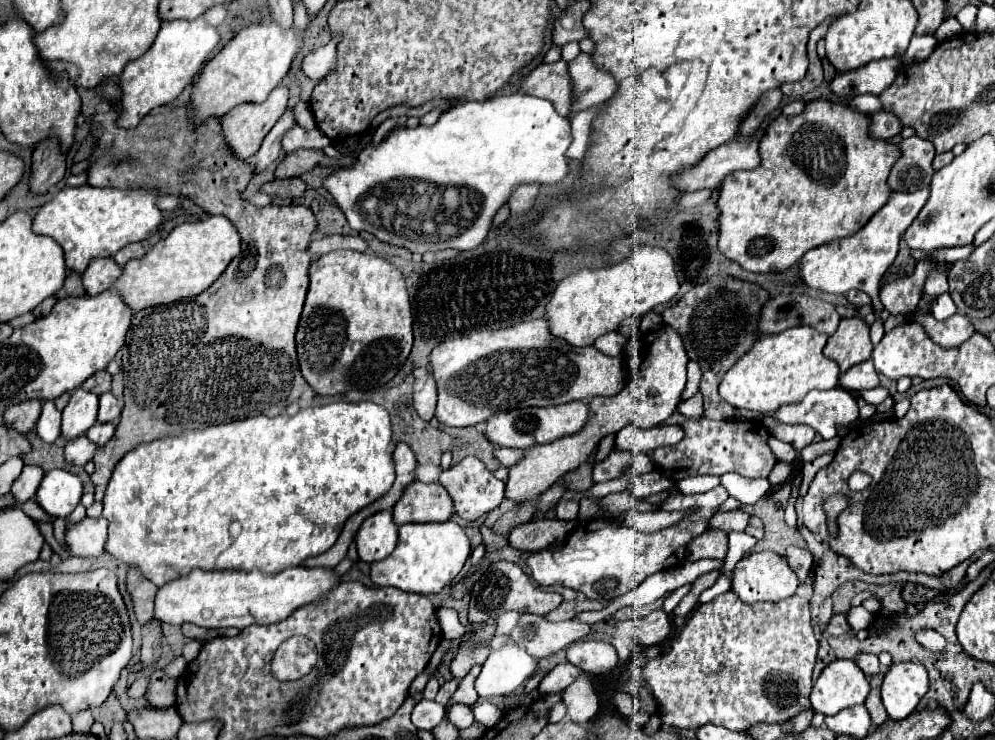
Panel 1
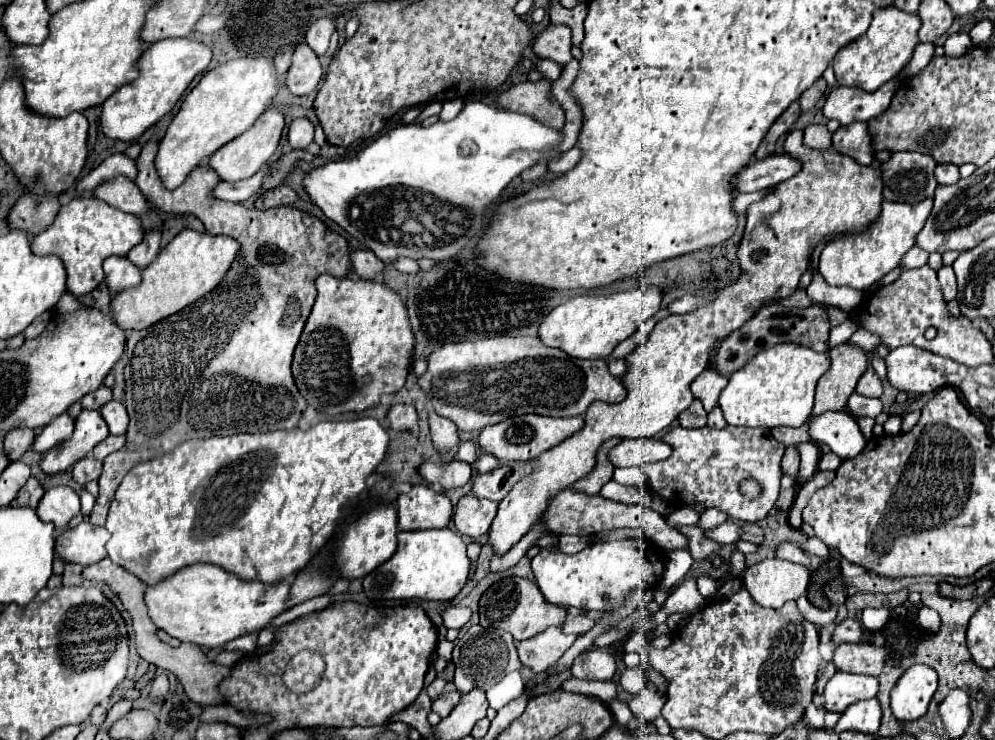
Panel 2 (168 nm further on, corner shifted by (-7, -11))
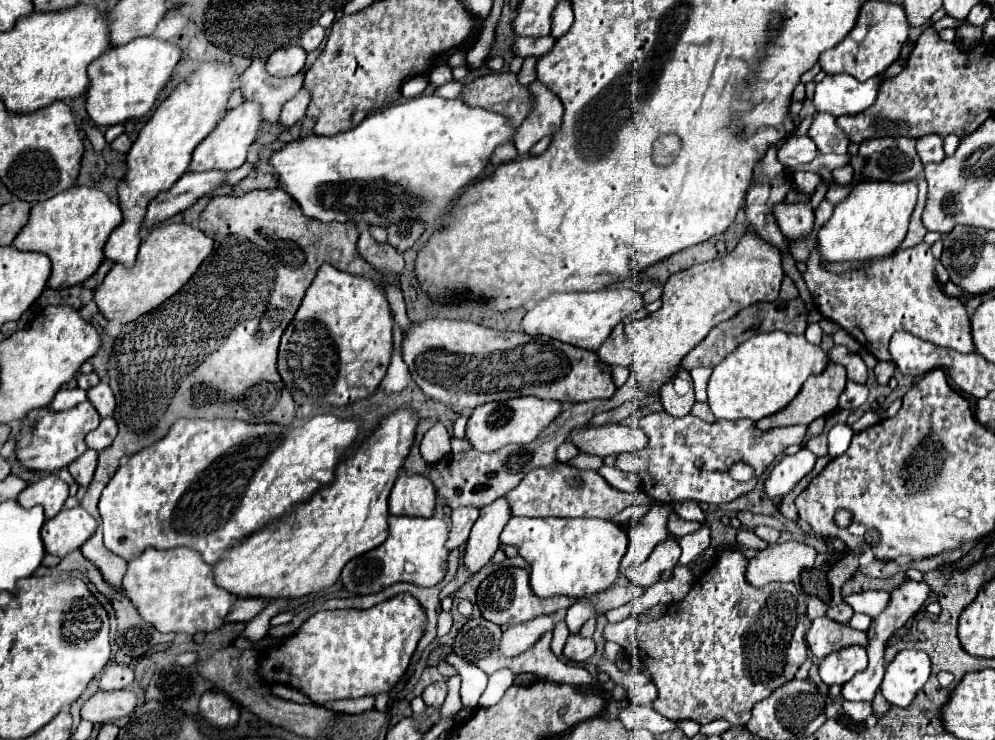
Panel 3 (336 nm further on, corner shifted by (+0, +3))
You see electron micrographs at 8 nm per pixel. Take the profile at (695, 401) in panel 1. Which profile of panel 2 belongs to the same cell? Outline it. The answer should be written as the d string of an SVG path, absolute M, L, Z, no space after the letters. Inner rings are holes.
M694 399L692 405L678 415L678 423L682 427L686 427L686 429L700 429L700 427L704 427L706 425L706 411L704 411L702 403L698 399Z

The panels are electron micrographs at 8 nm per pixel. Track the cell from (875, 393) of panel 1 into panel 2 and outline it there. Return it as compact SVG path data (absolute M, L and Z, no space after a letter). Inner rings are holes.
M852 393L848 399L848 405L846 405L846 411L850 415L854 415L856 419L858 417L876 417L882 411L882 401Z

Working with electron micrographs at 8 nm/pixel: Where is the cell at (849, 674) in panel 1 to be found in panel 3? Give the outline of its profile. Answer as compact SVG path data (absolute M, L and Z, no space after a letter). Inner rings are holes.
M845 647L839 651L829 653L819 663L819 675L825 685L845 685L855 677L855 673L861 673L867 669L867 651L863 647Z

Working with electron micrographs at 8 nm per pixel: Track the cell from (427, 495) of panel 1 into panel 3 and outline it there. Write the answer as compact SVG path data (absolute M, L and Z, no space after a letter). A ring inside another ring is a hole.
M399 475L389 497L391 515L431 517L435 511L437 493L431 479L423 475Z

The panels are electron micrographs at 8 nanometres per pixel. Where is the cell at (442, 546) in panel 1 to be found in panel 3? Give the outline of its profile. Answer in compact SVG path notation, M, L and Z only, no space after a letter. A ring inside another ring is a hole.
M389 517L389 537L379 547L349 561L341 573L347 591L355 595L377 593L397 581L407 581L421 587L433 587L447 575L449 549L445 545L449 525L439 517Z

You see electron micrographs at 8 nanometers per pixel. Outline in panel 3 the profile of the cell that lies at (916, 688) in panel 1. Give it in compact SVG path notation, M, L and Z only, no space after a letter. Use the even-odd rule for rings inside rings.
M905 649L887 665L885 679L881 683L883 697L897 707L907 707L915 699L917 691L927 683L931 673L931 661L925 651Z

